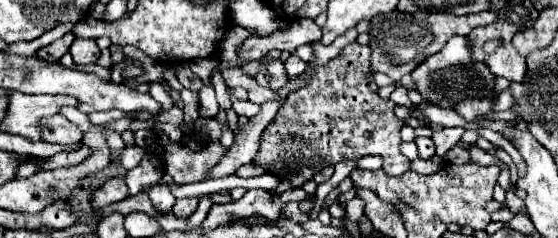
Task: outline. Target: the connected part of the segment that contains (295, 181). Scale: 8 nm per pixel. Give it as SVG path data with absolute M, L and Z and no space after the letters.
M356 42L348 44L334 60L318 68L306 88L292 92L276 118L260 136L260 152L254 164L290 182L292 188L302 188L324 166L342 160L358 160L346 156L378 154L384 158L382 170L400 176L410 168L410 160L400 152L400 120L394 114L394 102L380 98L366 84L370 48Z

